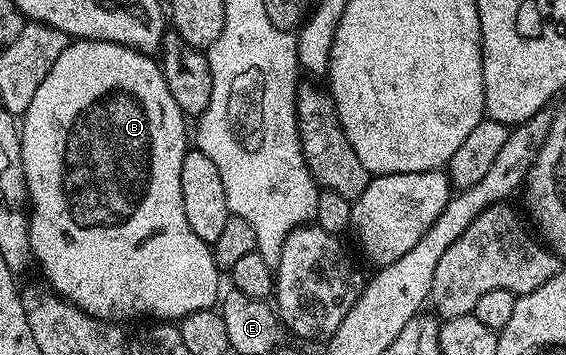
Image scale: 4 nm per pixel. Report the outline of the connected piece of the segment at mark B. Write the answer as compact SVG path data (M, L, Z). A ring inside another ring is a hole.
M75 39L67 46L64 54L56 58L56 66L48 70L48 78L40 82L32 98L32 106L28 106L26 115L21 117L22 169L26 175L30 245L34 251L34 260L42 267L42 272L46 275L45 283L49 287L97 320L123 322L122 320L134 320L137 316L154 316L150 318L158 322L178 322L197 308L215 307L214 277L218 278L220 273L214 261L214 253L211 245L196 238L192 226L188 226L188 218L184 218L180 166L184 166L188 151L186 124L188 117L180 110L180 106L176 106L176 98L172 98L168 82L164 82L161 63L153 55L107 40Z

